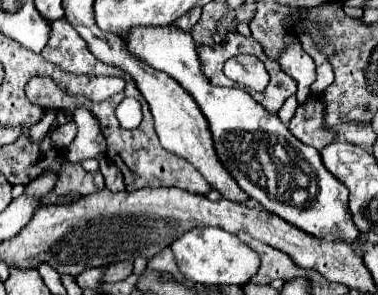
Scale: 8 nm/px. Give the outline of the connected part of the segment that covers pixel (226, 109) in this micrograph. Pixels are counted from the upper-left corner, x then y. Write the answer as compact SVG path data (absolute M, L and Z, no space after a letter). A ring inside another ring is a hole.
M173 23L165 27L133 27L129 35L123 35L123 41L131 55L145 61L153 69L171 75L191 93L209 121L221 163L249 197L257 199L269 213L285 219L309 235L315 235L317 239L343 241L349 245L359 239L359 231L351 223L353 219L347 209L349 191L337 179L333 179L333 175L329 175L319 151L293 137L279 117L259 105L245 89L211 85L201 73L191 33L175 27ZM279 143L285 149L287 161L281 161L273 153L273 147L279 147ZM273 165L277 167L275 183Z

